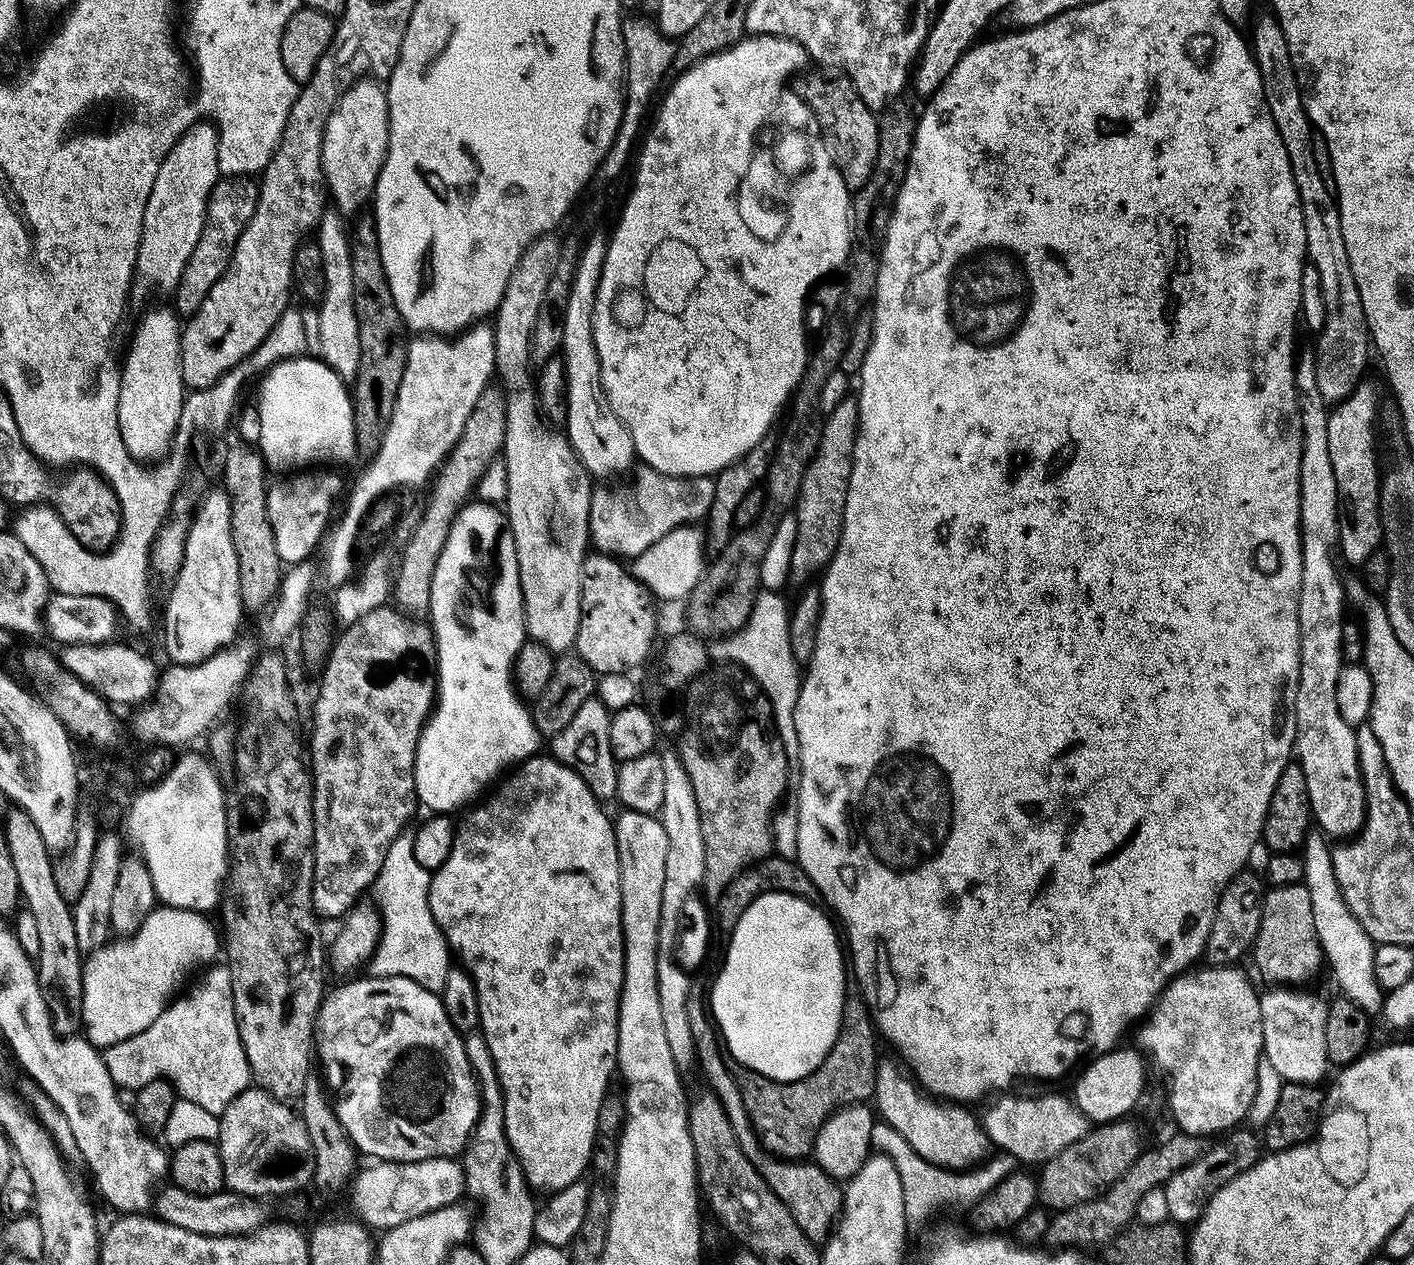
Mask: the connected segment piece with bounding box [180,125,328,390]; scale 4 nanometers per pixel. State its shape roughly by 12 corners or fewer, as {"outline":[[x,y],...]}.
{"outline":[[285,126],[255,214],[182,336],[210,390],[289,309],[293,258],[328,206],[316,148]]}

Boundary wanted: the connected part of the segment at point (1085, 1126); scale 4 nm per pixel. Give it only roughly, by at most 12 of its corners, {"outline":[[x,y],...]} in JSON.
{"outline":[[1055,1092],[1002,1094],[980,1121],[989,1141],[1040,1166],[1090,1130]]}

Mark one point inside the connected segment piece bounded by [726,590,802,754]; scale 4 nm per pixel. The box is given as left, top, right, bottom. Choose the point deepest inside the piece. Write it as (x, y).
(762, 647)

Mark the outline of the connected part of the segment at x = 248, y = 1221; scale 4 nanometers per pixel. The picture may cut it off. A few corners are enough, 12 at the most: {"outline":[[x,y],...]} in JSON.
{"outline":[[167,1185],[157,1219],[207,1236],[242,1236],[266,1223],[261,1201]]}

